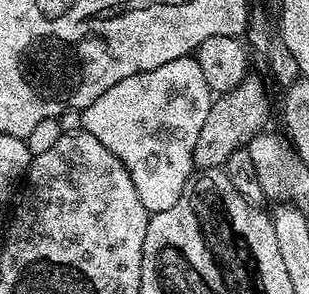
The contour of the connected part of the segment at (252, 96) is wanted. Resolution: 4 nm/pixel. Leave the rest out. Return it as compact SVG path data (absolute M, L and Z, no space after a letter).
M249 75L238 83L230 91L219 94L213 100L209 109L209 115L198 134L197 143L194 146L193 170L206 169L223 170L226 159L234 155L234 151L245 148L248 142L256 138L265 128L268 121L268 89L264 81L255 75Z

